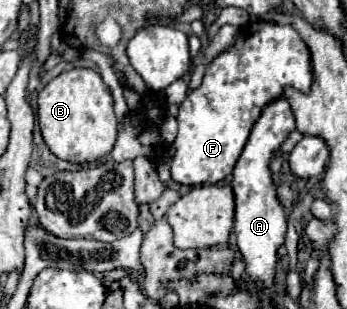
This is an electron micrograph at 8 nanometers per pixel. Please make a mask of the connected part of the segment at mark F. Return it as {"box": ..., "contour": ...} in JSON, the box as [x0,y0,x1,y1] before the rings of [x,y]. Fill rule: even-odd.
{"box":[171,19,311,185],"contour":[[[261,19],[243,25],[235,43],[209,63],[201,87],[191,91],[179,105],[179,133],[173,141],[175,159],[171,165],[171,179],[181,185],[221,183],[233,171],[265,105],[283,99],[285,87],[309,93],[311,83],[311,51],[293,25]]]}

